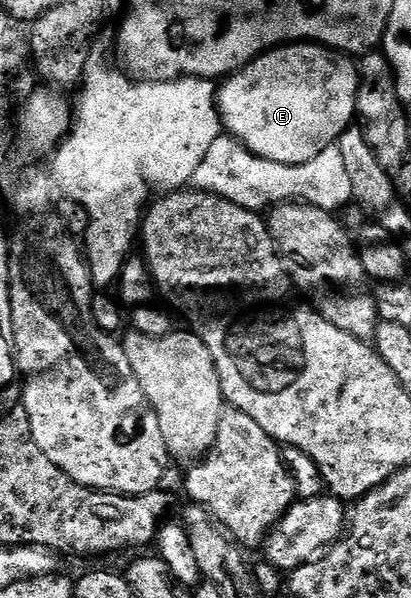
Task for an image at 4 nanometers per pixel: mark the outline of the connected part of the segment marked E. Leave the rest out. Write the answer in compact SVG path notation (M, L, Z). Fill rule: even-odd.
M282 45L266 51L264 55L257 56L253 62L239 71L234 71L220 84L216 100L222 128L237 142L243 144L252 155L258 155L267 161L275 161L283 165L303 165L319 157L319 153L323 153L338 142L337 138L348 129L349 123L351 127L357 114L357 69L352 62L348 63L345 59L348 58L344 54L334 53L330 48L320 45Z

